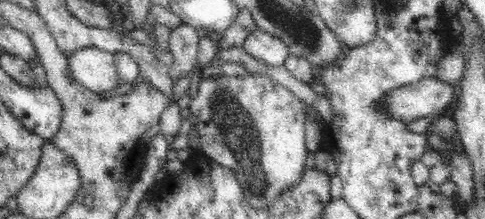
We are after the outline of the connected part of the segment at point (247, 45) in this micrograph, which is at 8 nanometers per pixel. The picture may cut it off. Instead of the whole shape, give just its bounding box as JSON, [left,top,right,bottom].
[241,29,289,66]

